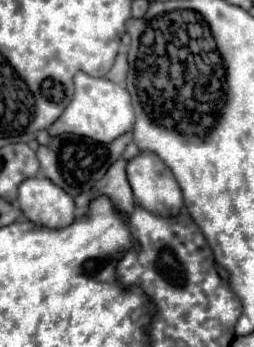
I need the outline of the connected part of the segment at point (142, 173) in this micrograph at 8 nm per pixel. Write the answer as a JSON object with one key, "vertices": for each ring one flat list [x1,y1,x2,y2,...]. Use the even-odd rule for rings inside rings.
{"vertices":[[140,153,128,161,128,181,136,201,154,215,178,217,182,211,182,193,172,171,154,155]]}

